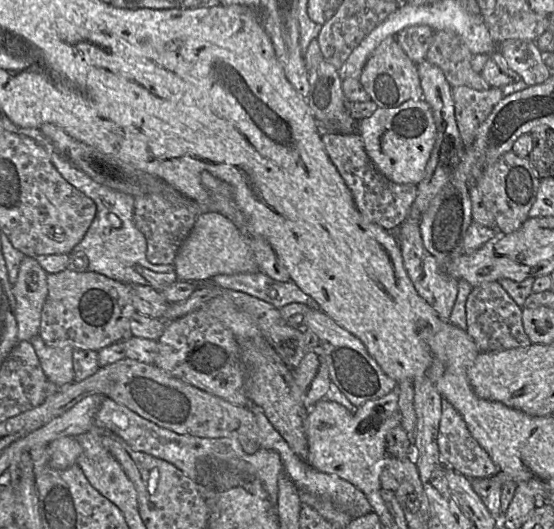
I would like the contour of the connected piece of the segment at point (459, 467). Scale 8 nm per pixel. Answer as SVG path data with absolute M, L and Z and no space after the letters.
M442 398L437 444L442 463L470 478L499 472L488 453L474 439L460 413Z

